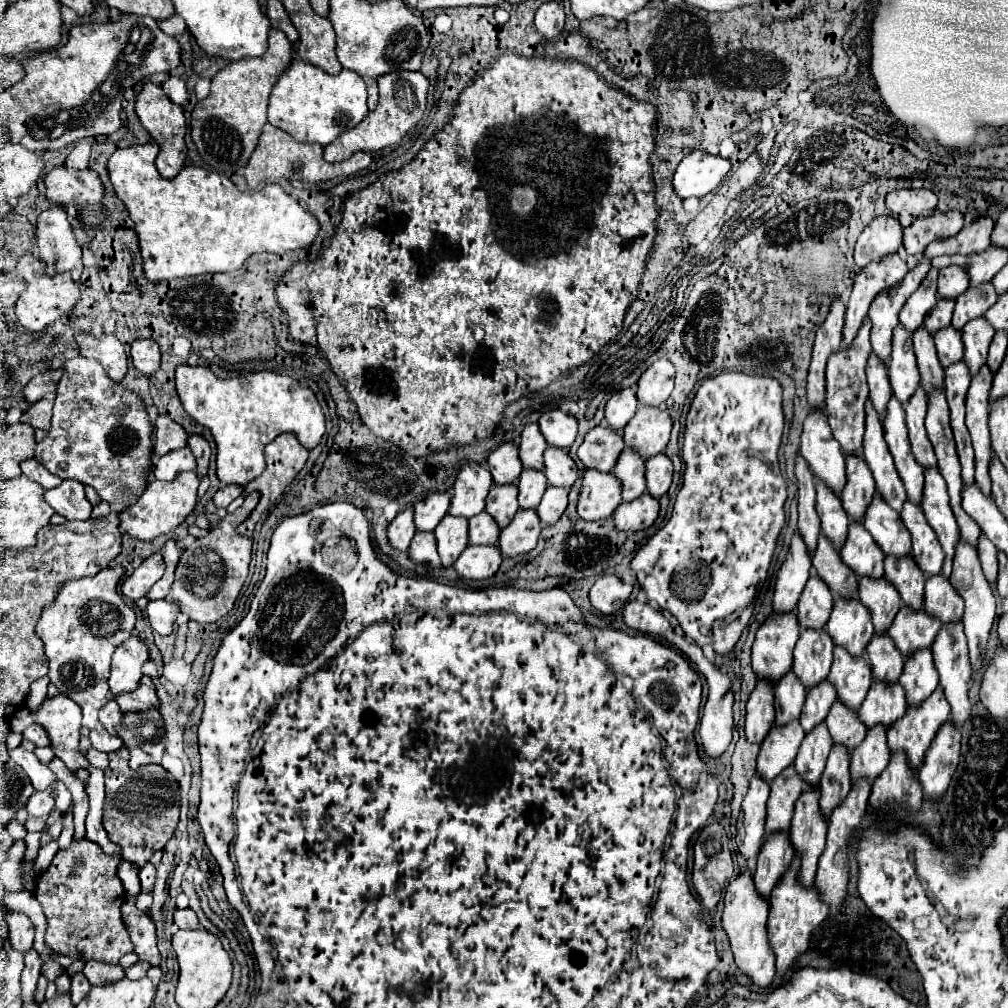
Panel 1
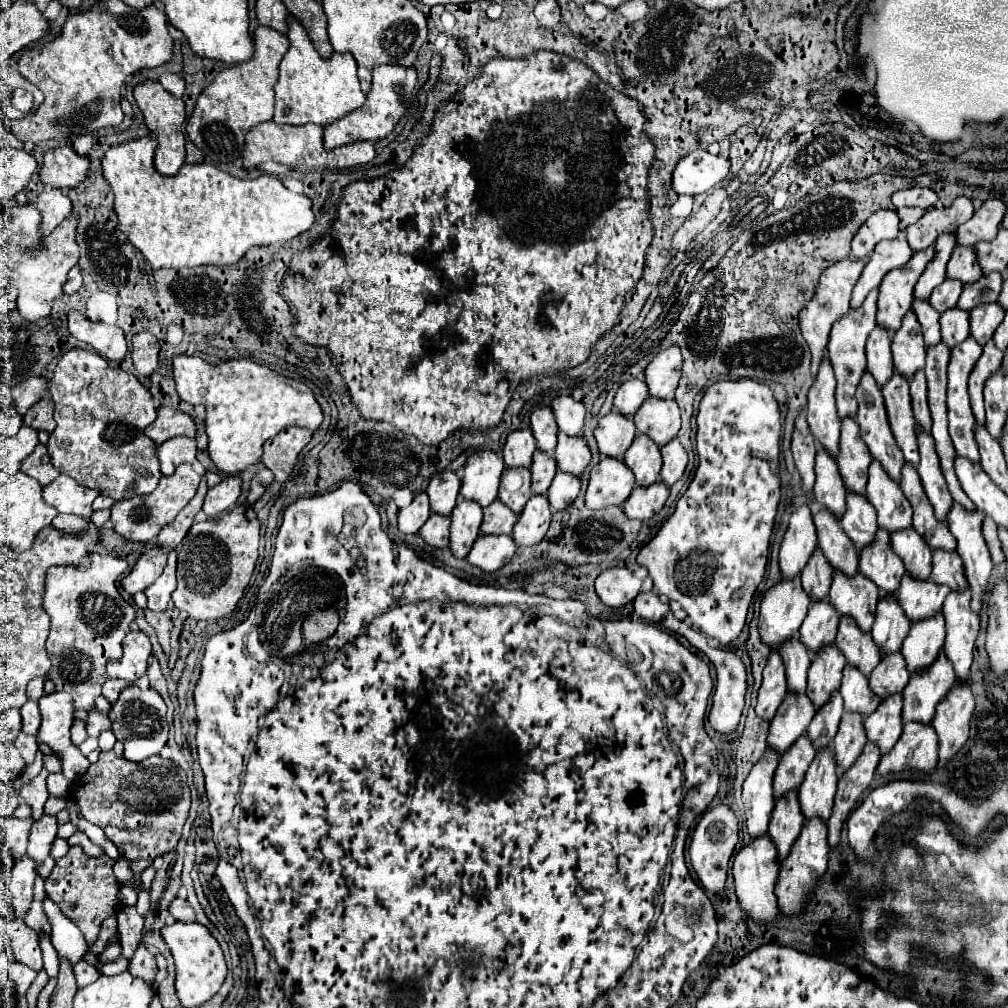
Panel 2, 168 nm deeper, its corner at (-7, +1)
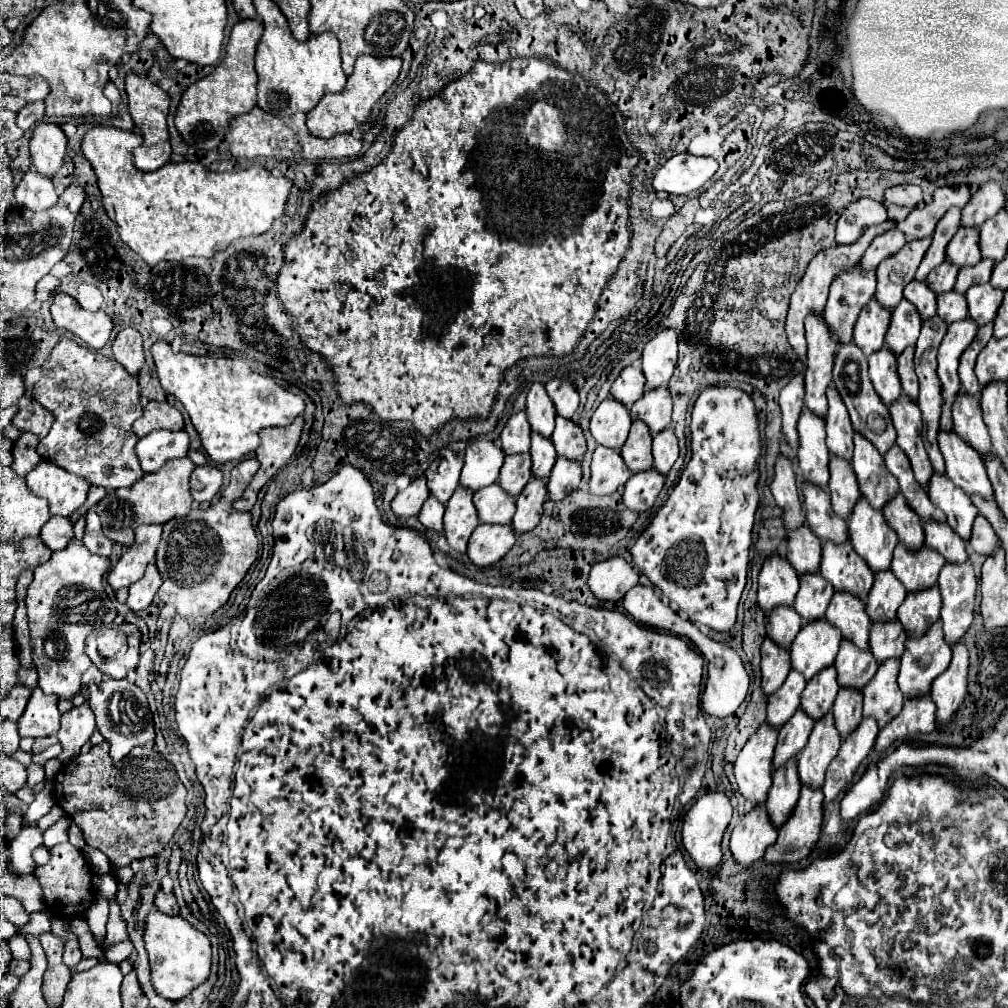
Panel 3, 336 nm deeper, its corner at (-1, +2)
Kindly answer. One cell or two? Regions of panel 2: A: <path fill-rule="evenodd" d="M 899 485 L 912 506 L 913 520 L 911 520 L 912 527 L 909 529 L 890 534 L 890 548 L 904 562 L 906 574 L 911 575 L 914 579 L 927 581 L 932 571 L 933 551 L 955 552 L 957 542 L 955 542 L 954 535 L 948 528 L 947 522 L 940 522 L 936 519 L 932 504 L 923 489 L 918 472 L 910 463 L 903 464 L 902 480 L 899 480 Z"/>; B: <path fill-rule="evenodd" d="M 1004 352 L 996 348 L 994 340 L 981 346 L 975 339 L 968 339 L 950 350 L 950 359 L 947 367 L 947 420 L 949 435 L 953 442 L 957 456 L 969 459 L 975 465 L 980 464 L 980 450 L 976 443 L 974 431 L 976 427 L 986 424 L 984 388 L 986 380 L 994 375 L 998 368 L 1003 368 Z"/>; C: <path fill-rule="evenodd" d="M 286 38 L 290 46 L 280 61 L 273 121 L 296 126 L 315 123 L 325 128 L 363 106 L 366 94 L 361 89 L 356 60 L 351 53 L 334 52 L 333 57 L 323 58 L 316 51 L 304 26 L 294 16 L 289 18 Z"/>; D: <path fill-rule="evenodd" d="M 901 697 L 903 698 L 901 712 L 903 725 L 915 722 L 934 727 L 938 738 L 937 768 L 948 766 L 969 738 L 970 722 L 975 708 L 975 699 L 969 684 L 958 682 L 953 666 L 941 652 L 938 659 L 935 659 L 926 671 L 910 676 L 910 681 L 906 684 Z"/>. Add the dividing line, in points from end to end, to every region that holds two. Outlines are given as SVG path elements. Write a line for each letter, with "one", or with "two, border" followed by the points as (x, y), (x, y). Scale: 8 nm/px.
A: two, border (912, 526), (922, 539), (932, 552)
B: two, border (983, 346), (981, 353), (973, 364), (966, 383), (970, 410), (977, 425)
C: one
D: two, border (957, 681), (935, 707), (931, 724)

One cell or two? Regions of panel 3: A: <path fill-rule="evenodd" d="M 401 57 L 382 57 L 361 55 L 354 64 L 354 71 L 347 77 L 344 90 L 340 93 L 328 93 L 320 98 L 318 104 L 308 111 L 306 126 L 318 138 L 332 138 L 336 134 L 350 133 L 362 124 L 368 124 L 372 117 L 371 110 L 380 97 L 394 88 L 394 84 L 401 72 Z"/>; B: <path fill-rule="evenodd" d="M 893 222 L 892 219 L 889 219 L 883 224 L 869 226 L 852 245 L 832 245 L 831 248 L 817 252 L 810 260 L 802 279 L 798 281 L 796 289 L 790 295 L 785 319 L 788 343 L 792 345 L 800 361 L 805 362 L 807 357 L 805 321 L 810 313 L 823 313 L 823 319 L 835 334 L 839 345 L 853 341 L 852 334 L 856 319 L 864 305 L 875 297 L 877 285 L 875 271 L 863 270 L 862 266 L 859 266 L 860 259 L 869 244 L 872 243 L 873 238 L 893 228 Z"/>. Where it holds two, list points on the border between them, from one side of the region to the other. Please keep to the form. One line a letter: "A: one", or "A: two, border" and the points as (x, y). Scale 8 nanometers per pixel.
A: one
B: two, border (858, 264), (856, 263), (844, 269), (831, 282), (822, 311)

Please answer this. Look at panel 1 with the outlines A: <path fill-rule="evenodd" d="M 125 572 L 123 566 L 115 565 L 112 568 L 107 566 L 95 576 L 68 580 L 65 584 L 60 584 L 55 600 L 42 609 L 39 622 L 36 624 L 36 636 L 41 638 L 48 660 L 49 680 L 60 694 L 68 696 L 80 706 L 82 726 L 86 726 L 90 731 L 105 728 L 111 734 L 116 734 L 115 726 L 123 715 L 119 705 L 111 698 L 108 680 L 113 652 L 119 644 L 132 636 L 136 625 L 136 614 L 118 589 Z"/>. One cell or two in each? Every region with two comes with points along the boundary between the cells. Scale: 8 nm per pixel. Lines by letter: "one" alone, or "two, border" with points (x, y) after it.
A: two, border (110, 697), (97, 713), (97, 717), (104, 727)

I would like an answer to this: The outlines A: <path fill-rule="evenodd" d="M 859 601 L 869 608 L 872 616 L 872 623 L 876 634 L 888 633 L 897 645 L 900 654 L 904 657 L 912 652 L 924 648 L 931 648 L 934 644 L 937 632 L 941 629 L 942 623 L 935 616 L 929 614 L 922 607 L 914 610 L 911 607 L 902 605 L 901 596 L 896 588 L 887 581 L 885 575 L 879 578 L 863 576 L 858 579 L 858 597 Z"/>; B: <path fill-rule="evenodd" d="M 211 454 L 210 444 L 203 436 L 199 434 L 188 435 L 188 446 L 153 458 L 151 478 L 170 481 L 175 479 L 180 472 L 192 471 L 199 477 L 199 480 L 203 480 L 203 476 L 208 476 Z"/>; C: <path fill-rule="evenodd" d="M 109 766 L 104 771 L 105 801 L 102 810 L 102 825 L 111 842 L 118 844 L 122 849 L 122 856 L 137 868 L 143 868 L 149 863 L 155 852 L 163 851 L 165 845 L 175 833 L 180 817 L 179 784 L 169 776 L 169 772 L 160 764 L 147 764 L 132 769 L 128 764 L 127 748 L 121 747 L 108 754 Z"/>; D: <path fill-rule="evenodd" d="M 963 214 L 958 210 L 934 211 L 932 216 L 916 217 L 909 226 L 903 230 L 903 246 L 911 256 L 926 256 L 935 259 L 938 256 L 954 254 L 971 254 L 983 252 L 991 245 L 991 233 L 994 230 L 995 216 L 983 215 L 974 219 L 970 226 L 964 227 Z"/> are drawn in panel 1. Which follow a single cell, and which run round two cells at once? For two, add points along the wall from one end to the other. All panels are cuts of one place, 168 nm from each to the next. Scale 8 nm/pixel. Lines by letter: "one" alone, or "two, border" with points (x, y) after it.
A: two, border (901, 604), (891, 621), (888, 632)
B: two, border (188, 446), (194, 455), (195, 471)
C: one
D: two, border (964, 227), (953, 235), (935, 239), (924, 250), (924, 254)

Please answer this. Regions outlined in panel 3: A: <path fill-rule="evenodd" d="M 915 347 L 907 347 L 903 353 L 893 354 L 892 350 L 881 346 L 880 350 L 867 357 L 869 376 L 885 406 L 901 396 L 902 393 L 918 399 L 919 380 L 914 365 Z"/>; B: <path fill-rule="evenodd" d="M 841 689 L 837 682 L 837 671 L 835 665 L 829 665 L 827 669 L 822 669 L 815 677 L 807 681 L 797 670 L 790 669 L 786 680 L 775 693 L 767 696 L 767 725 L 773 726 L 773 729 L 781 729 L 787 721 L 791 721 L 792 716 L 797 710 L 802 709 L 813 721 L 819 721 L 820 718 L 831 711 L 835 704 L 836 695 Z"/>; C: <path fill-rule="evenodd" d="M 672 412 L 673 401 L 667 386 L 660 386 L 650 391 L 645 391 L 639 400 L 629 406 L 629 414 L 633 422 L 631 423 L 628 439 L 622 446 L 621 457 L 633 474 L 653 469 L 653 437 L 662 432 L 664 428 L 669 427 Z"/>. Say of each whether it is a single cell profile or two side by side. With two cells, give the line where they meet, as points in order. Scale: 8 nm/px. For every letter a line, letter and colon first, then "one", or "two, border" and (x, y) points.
A: two, border (897, 355), (896, 372), (900, 388), (903, 392)
B: two, border (806, 680), (802, 693), (799, 696), (801, 708)
C: two, border (632, 420), (640, 419), (643, 421), (653, 436)

